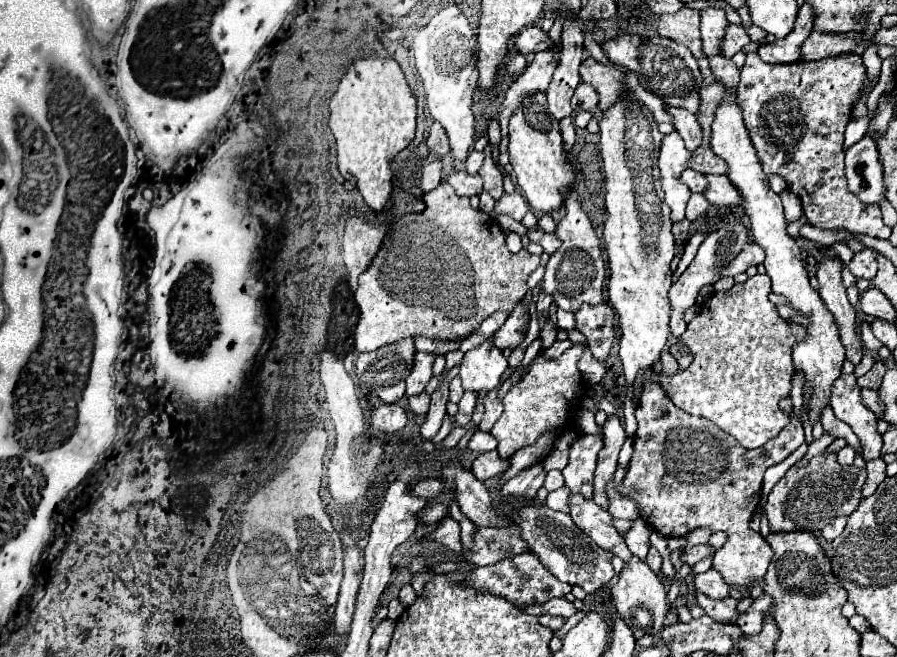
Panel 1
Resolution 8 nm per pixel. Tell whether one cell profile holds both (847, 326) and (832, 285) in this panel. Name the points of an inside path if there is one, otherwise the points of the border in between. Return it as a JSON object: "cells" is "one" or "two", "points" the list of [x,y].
{"cells":"one","points":[[842,318]]}

